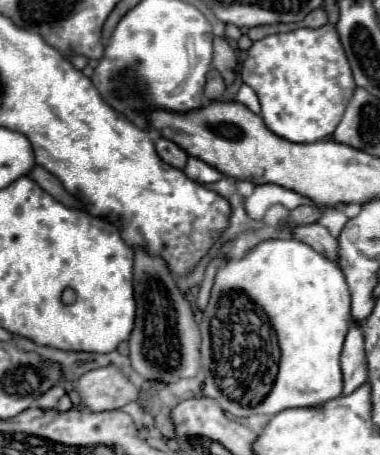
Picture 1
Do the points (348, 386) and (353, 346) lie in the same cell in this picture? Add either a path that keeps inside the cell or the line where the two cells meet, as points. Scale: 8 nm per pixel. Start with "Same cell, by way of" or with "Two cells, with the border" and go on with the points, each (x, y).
Same cell, by way of (358, 374)

